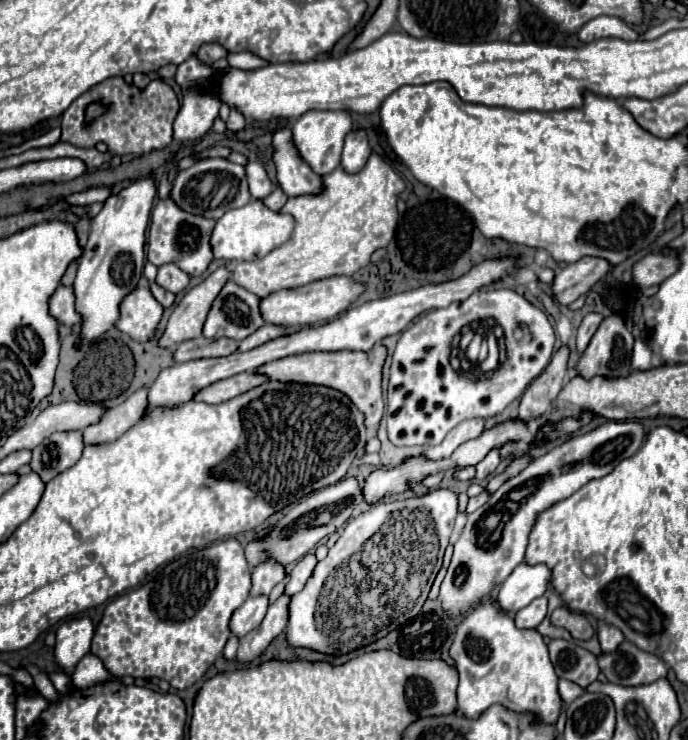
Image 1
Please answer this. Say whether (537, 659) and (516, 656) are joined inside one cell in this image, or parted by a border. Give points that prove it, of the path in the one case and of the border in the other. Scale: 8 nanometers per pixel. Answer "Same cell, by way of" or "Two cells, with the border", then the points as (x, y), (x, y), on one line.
Same cell, by way of (536, 656)

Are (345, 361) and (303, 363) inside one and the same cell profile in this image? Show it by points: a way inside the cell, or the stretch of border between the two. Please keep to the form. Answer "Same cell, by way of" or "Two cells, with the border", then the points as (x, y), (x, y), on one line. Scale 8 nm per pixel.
Same cell, by way of (324, 359)

